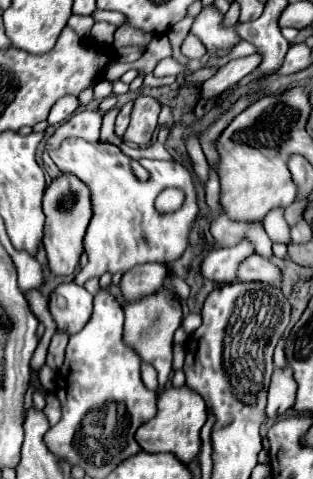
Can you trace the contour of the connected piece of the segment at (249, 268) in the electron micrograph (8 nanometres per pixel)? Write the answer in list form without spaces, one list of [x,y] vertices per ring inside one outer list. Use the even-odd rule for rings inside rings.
[[[255,254],[243,262],[243,268],[239,268],[239,278],[243,282],[255,282],[257,280],[257,282],[265,282],[265,284],[267,284],[267,278],[271,278],[271,284],[275,288],[279,288],[281,280],[283,280],[283,272],[273,262]]]

